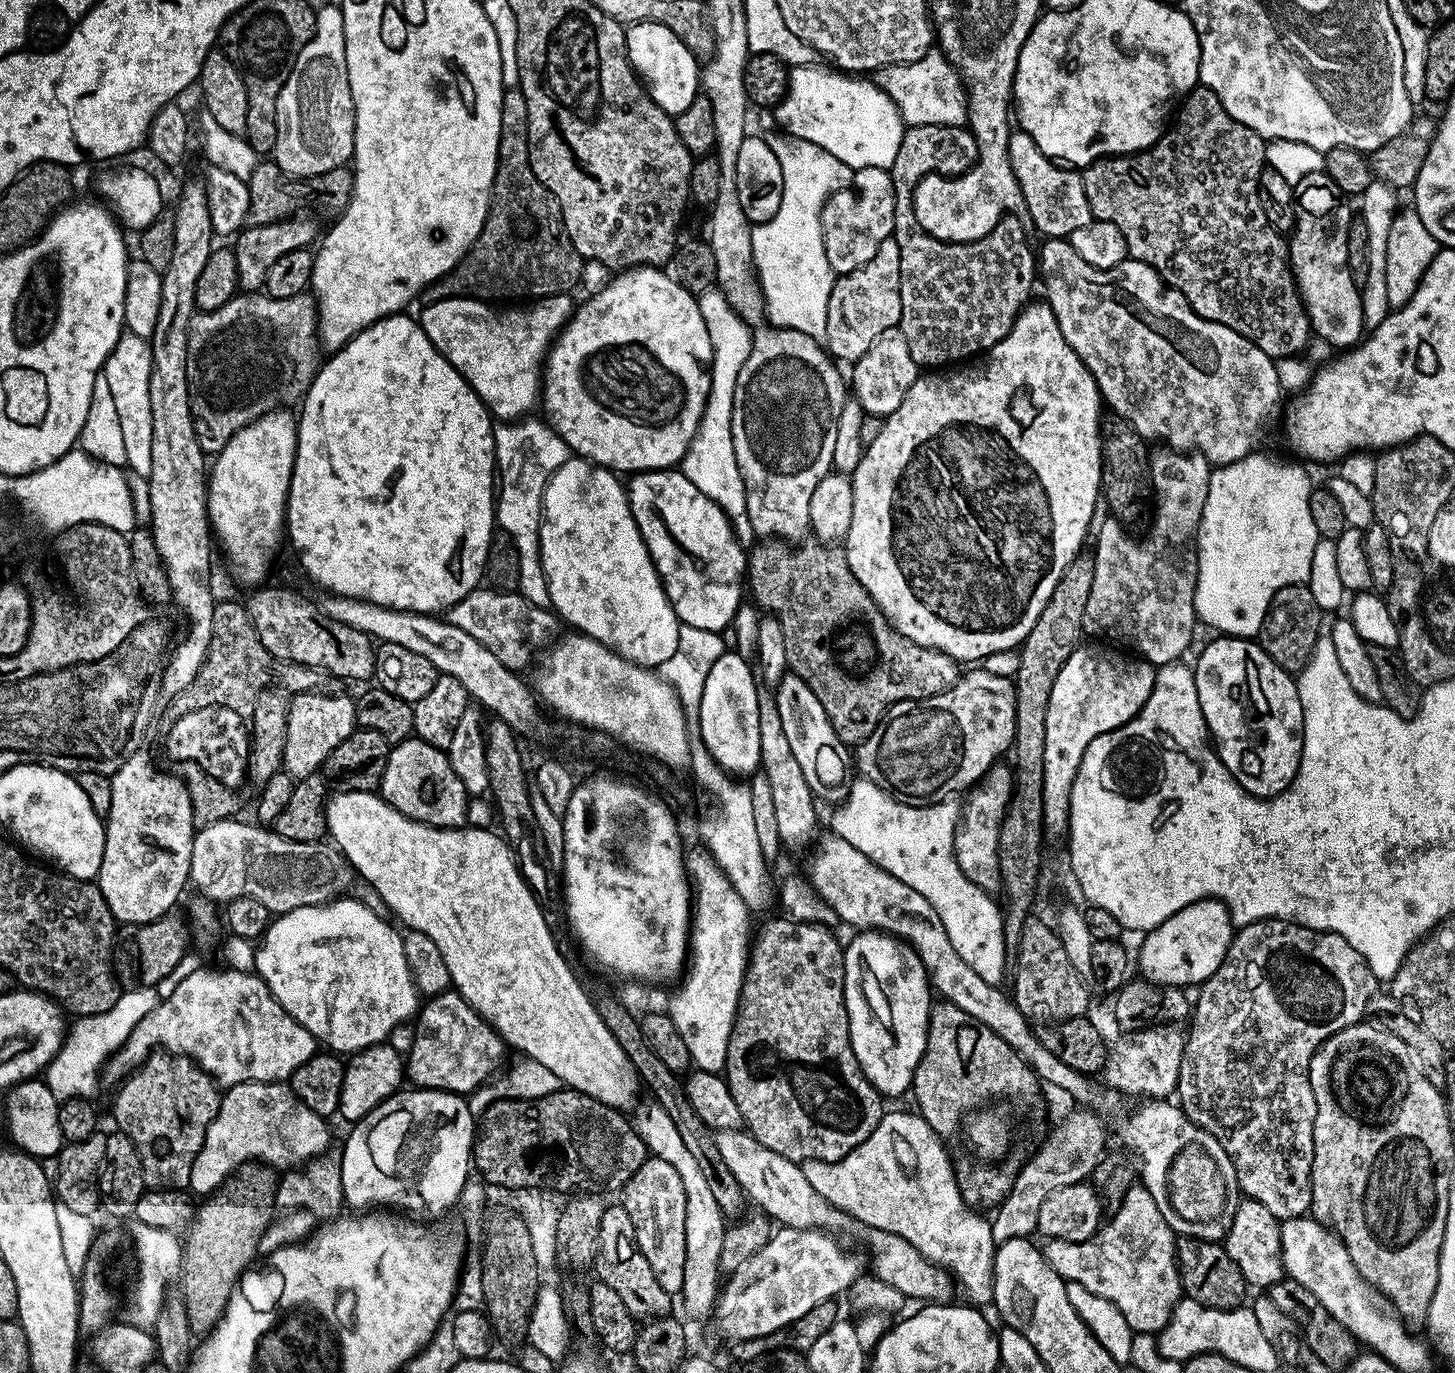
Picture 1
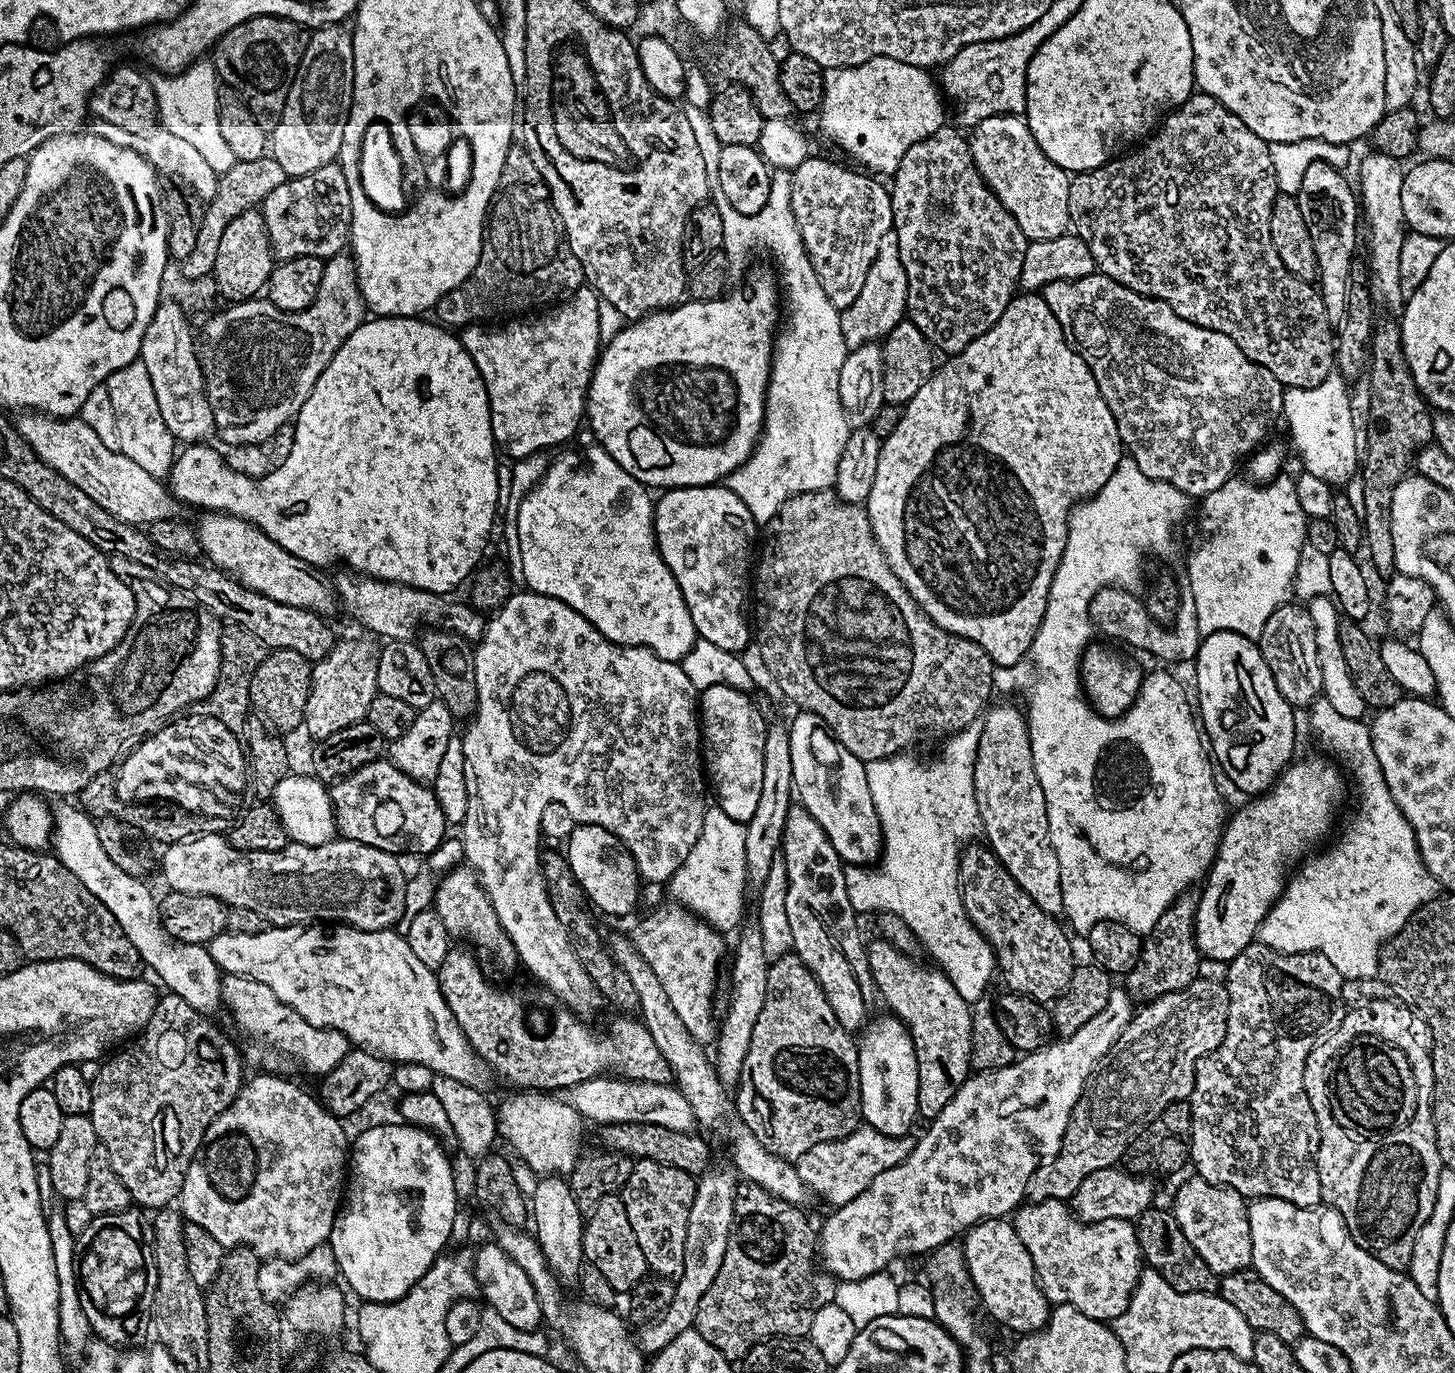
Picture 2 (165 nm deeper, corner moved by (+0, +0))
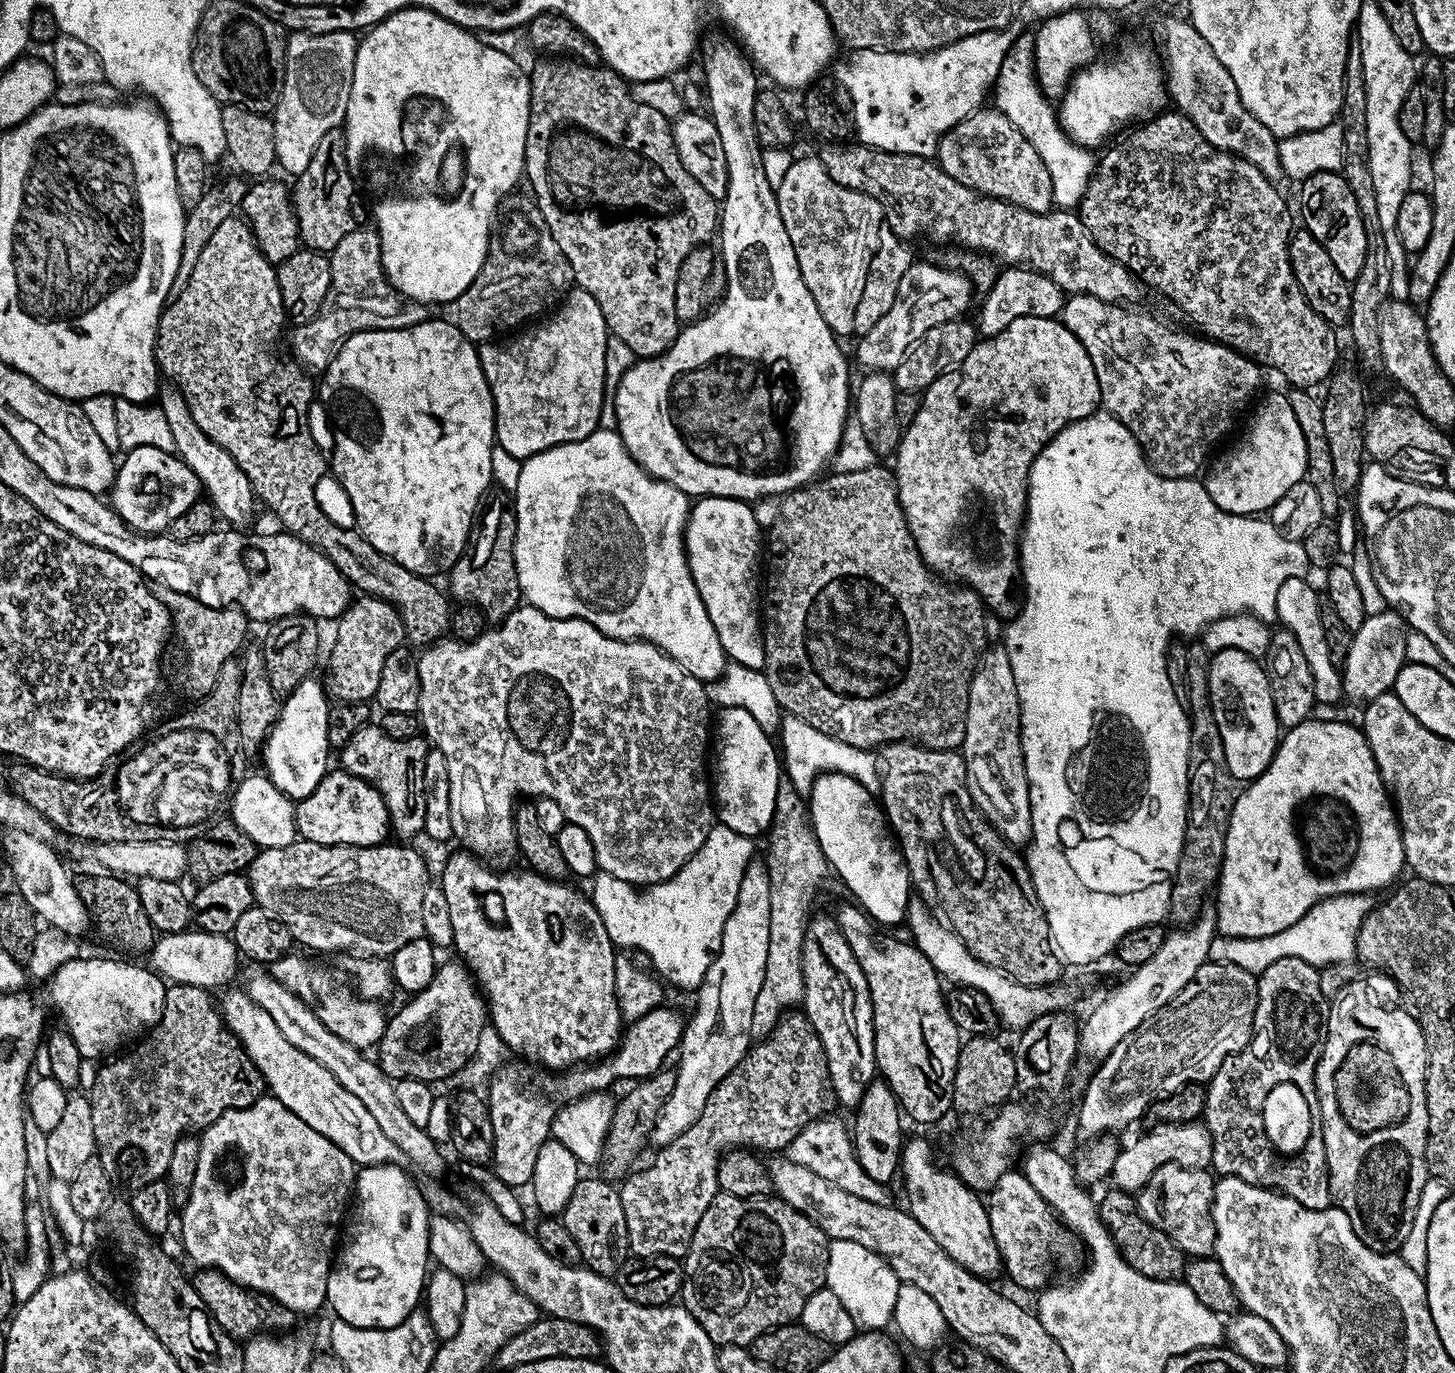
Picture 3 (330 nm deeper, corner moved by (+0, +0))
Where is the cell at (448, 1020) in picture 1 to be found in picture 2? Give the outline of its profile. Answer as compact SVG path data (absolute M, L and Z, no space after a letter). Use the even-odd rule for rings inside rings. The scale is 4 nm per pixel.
M449 947L446 962L436 972L436 980L442 990L442 998L446 998L446 1006L450 1006L450 1014L458 1022L462 1034L470 1042L476 1055L488 1065L493 1073L496 1072L508 1084L513 1084L516 1090L567 1090L576 1083L599 1077L601 1073L613 1077L641 1080L646 1083L667 1084L672 1080L672 1071L662 1058L662 1050L654 1046L654 1038L650 1038L650 1030L644 1028L634 1018L616 1018L609 1026L608 1032L591 1032L581 1017L571 1013L567 1008L528 1008L524 1000L516 992L503 992L488 981L486 973L480 969L480 964L467 952L467 947Z

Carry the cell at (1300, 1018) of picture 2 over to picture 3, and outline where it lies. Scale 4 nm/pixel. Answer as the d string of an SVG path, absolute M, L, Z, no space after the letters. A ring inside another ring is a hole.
M1278 958L1278 962L1268 964L1266 970L1262 970L1256 976L1256 1013L1252 1023L1252 1039L1243 1052L1224 1060L1220 1069L1207 1081L1202 1117L1208 1133L1212 1135L1211 1167L1220 1176L1233 1176L1246 1181L1247 1184L1258 1184L1283 1192L1310 1210L1326 1210L1333 1203L1322 1126L1318 1122L1310 1126L1310 1138L1306 1138L1306 1146L1302 1146L1300 1152L1287 1158L1278 1158L1274 1145L1268 1140L1268 1132L1264 1129L1264 1107L1273 1086L1288 1080L1291 1084L1296 1084L1298 1090L1302 1090L1302 1094L1306 1094L1306 1102L1310 1102L1310 1114L1314 1118L1319 1117L1316 1063L1320 1060L1324 1039L1328 1037L1329 1007L1329 997L1322 994L1320 968L1317 965L1302 962L1302 958Z

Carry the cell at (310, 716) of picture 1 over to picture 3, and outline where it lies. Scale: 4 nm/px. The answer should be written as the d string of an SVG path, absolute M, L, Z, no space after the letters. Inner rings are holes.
M361 595L353 599L348 611L335 621L336 641L332 644L332 653L328 656L328 677L323 677L322 683L327 695L333 701L342 704L363 704L371 701L378 690L378 678L382 678L382 666L394 650L402 647L406 640L406 633L402 626L402 618L398 610L376 596Z

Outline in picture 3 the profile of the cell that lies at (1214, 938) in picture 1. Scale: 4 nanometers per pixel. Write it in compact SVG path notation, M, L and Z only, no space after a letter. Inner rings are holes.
M1309 718L1298 726L1287 729L1280 737L1280 745L1276 747L1276 757L1270 762L1270 766L1258 779L1251 781L1248 788L1236 797L1236 805L1230 814L1230 826L1226 830L1226 846L1224 847L1224 861L1220 867L1220 879L1214 888L1214 907L1216 910L1216 926L1221 937L1233 936L1236 940L1253 940L1259 942L1268 939L1269 936L1277 936L1282 930L1294 926L1298 918L1331 896L1345 896L1355 892L1376 894L1379 888L1387 884L1397 883L1396 875L1405 871L1406 861L1404 847L1402 846L1402 834L1400 833L1400 821L1396 815L1390 793L1384 787L1378 766L1374 762L1374 754L1370 750L1368 740L1363 731L1352 724L1343 724L1340 720L1316 720Z

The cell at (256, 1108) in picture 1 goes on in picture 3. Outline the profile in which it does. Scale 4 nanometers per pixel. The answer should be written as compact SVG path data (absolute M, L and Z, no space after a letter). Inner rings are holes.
M265 1094L250 1106L245 1108L232 1108L224 1112L222 1118L218 1118L208 1128L203 1129L199 1137L200 1153L198 1154L198 1174L194 1174L194 1186L190 1190L188 1200L182 1205L184 1212L180 1216L179 1239L183 1243L183 1251L186 1256L200 1268L217 1268L222 1274L226 1274L234 1282L238 1282L244 1288L250 1288L253 1292L262 1292L270 1299L279 1302L283 1308L289 1308L293 1314L300 1312L316 1312L320 1307L324 1308L327 1301L328 1273L331 1272L334 1263L334 1253L338 1248L338 1237L342 1232L340 1219L344 1216L344 1207L349 1207L350 1197L354 1192L356 1183L357 1165L352 1159L330 1138L322 1138L318 1130L306 1126L294 1110L286 1110L282 1102L278 1102L271 1094Z

